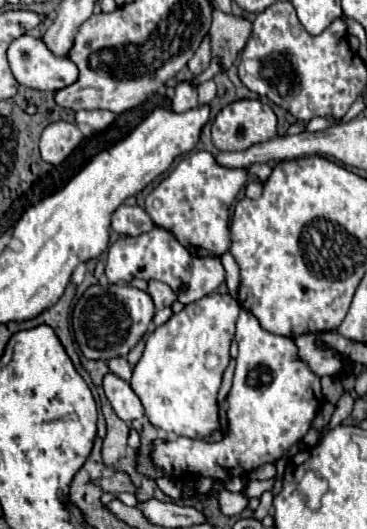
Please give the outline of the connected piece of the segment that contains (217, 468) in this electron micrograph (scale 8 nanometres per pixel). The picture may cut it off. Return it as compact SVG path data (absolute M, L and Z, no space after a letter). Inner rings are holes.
M240 309L236 323L238 357L232 389L228 393L228 429L218 443L206 443L202 439L156 439L154 463L180 481L198 479L210 475L222 483L232 477L246 477L256 467L276 463L284 451L298 443L310 429L322 405L320 377L308 369L308 363L298 357L298 349L292 337L268 333L260 327L260 321ZM318 385L318 401L316 401Z

